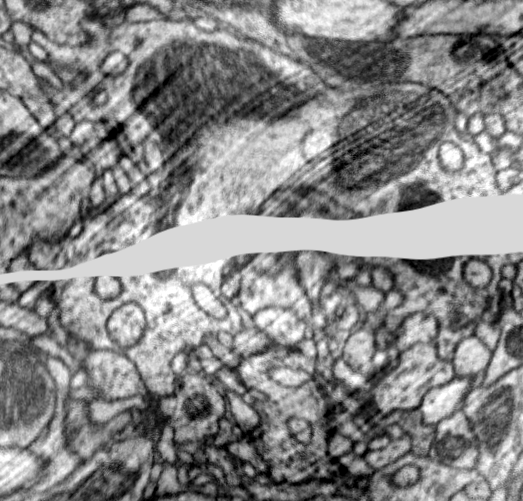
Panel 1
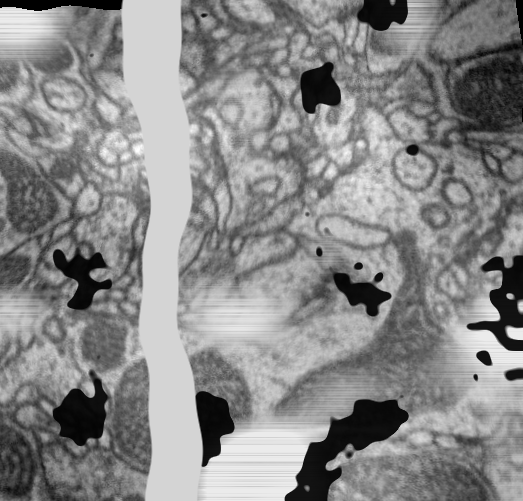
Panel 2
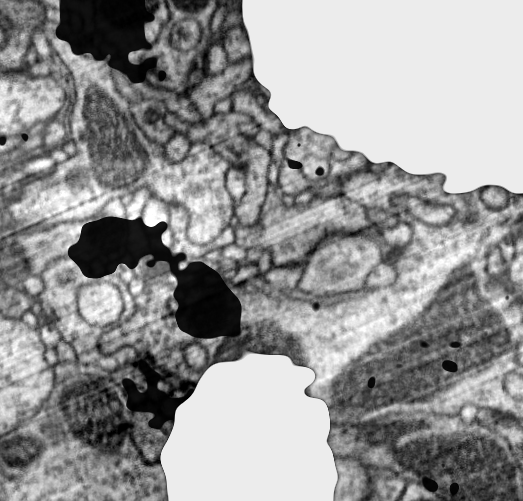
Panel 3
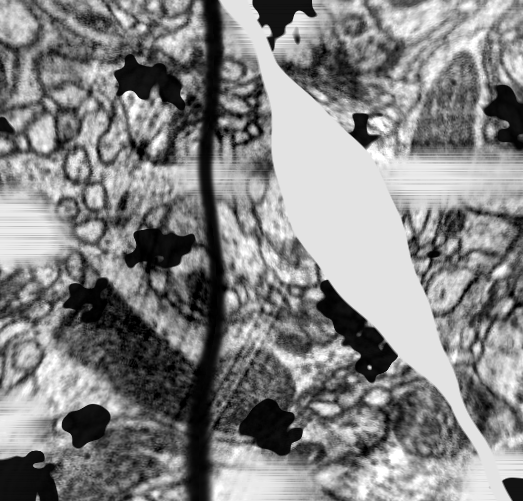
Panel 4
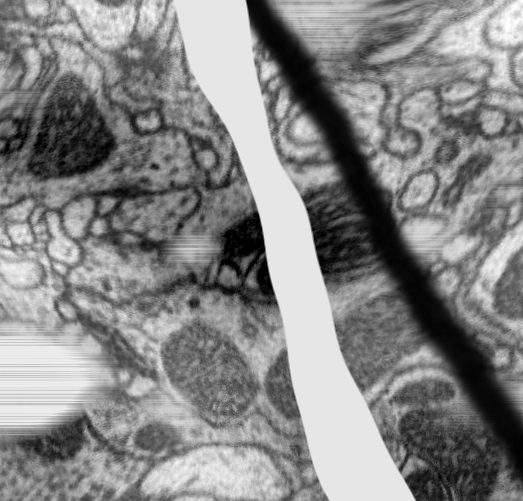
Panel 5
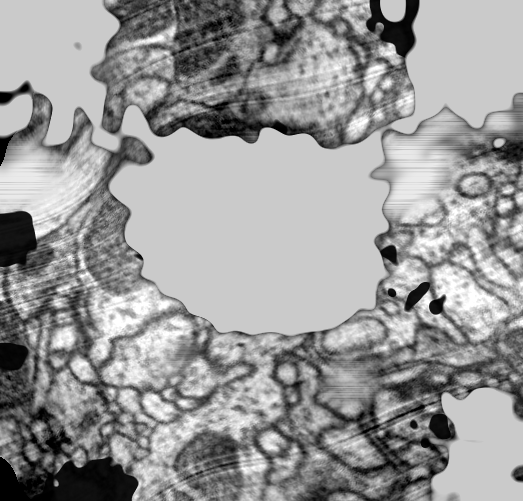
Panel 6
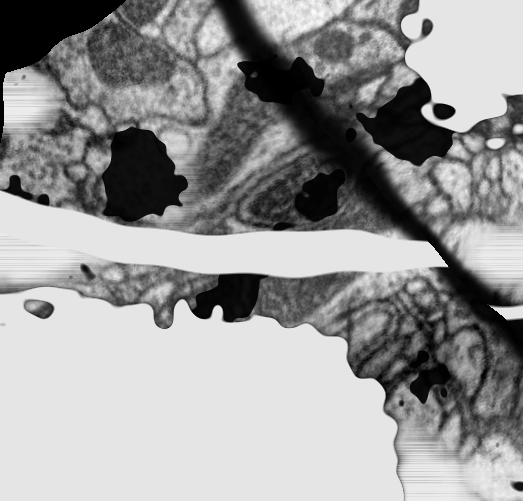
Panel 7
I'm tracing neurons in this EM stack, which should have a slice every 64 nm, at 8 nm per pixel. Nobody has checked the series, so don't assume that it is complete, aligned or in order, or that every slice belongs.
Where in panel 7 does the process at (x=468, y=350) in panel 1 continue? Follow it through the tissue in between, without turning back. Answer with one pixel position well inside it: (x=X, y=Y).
(x=457, y=177)

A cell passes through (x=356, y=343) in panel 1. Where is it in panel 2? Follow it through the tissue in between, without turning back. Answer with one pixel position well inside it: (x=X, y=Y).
(x=189, y=241)

